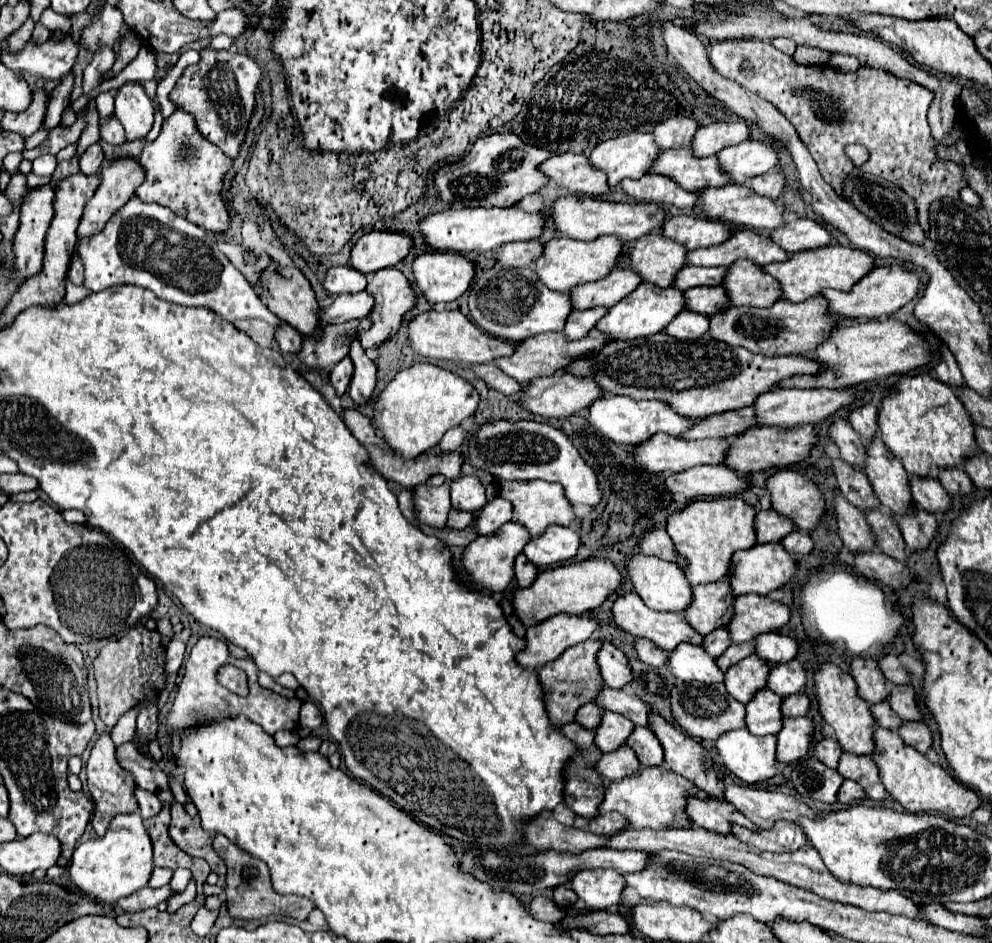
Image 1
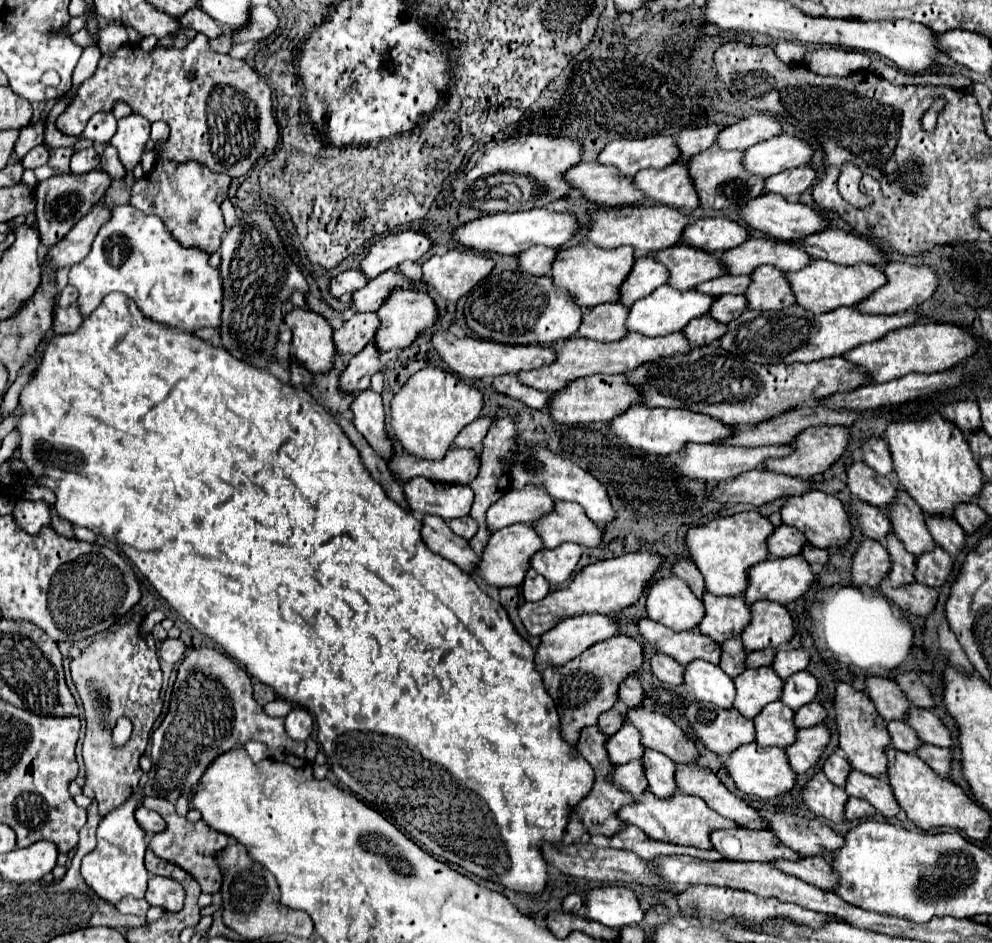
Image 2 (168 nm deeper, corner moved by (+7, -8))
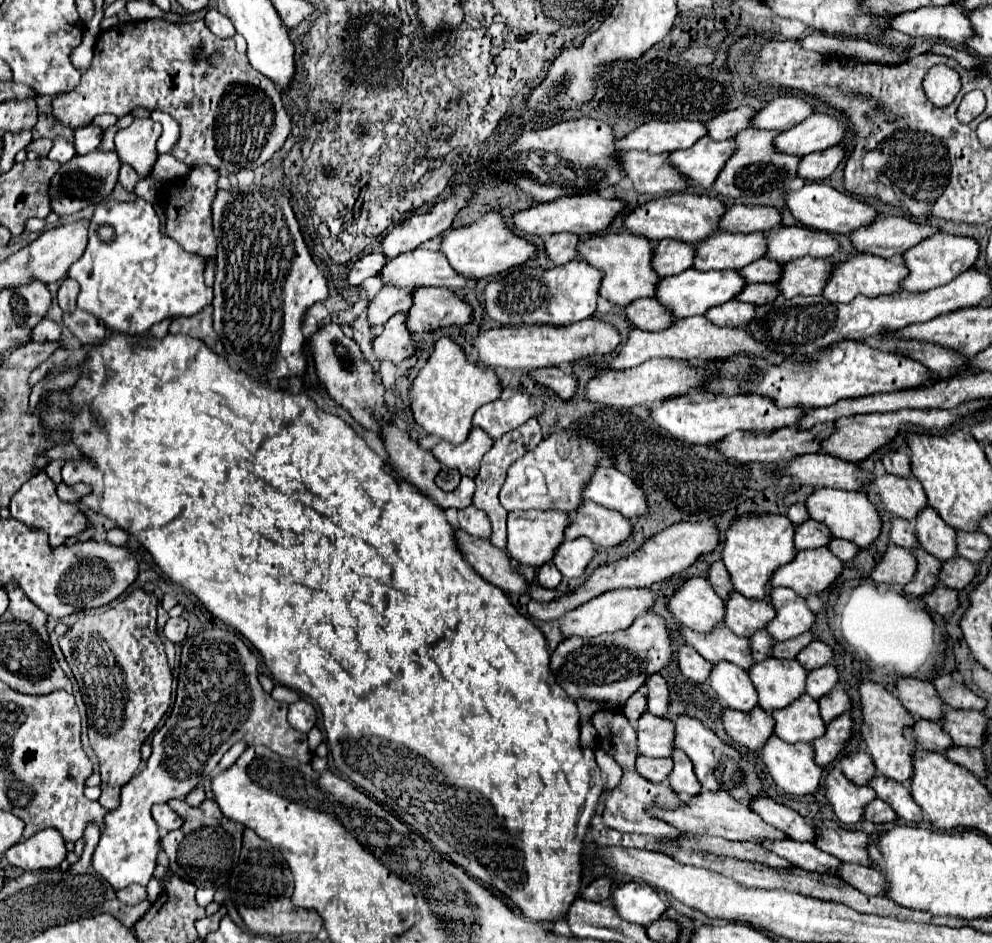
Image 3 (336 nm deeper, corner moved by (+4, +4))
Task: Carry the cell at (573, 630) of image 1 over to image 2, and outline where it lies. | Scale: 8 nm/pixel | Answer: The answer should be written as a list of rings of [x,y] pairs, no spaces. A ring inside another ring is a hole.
[[[581,614],[581,616],[567,618],[541,636],[541,644],[539,644],[537,654],[535,654],[535,664],[537,666],[541,666],[541,664],[543,666],[565,664],[565,662],[573,660],[575,656],[579,656],[589,646],[615,636],[617,630],[619,630],[619,626],[615,622],[615,614]]]

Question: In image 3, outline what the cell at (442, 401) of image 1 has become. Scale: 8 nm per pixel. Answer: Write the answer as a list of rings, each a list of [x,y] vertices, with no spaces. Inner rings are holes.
[[[440,338],[434,346],[432,356],[426,366],[420,370],[416,380],[410,386],[410,410],[414,420],[434,436],[450,444],[460,444],[466,440],[472,428],[474,412],[500,396],[500,382],[496,374],[480,364],[466,360],[462,348],[450,338]]]

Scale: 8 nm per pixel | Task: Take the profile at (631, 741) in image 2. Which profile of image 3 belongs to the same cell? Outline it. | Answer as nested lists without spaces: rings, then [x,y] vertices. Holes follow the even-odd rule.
[[[644,712],[638,720],[638,754],[668,758],[672,752],[674,726],[668,718],[658,718],[650,712]]]

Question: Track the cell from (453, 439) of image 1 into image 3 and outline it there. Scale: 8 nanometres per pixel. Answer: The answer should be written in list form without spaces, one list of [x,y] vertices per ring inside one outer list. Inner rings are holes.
[[[514,394],[510,400],[488,402],[476,410],[472,426],[482,428],[494,440],[510,432],[512,428],[522,426],[528,418],[534,418],[542,412],[542,400],[530,394]]]

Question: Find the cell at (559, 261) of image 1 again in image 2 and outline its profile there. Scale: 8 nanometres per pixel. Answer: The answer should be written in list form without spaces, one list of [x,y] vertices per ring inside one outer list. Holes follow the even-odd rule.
[[[579,244],[571,248],[561,248],[557,260],[553,262],[551,278],[555,286],[569,290],[575,296],[579,306],[597,306],[597,304],[615,304],[621,298],[623,280],[627,280],[631,268],[635,264],[633,248],[621,246],[615,250],[605,250],[591,244]]]

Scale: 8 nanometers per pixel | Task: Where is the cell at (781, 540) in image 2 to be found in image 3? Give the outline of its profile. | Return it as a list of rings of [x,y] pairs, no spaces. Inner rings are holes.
[[[806,520],[796,526],[794,530],[794,546],[796,550],[806,550],[806,548],[820,548],[830,542],[832,534],[830,530],[816,522],[816,520]]]

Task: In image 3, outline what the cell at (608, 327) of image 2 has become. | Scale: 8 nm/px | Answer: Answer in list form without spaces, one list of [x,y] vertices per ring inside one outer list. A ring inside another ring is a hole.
[[[638,298],[634,302],[630,302],[628,306],[624,306],[622,316],[640,330],[662,330],[668,328],[674,320],[670,320],[670,316],[662,316],[662,310],[658,308],[658,304],[654,304],[654,298]]]

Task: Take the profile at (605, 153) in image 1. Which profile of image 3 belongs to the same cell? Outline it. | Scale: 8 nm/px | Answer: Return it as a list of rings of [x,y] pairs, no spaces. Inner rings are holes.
[[[646,122],[632,130],[628,136],[616,140],[618,150],[640,150],[648,154],[664,154],[672,150],[690,148],[698,138],[706,136],[702,122]]]

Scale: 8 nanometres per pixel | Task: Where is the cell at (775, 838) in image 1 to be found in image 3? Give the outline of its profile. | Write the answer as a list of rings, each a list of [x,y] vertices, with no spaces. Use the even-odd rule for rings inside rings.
[[[842,862],[836,870],[836,876],[844,880],[846,884],[862,890],[864,894],[878,894],[884,896],[884,880],[882,874],[876,868],[852,864],[852,862]]]

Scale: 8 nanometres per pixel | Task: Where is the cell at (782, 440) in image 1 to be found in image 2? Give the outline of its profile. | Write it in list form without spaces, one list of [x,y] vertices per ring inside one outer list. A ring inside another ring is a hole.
[[[817,426],[817,428],[807,428],[805,432],[799,434],[799,438],[793,442],[795,452],[785,458],[769,458],[763,468],[787,476],[797,476],[797,478],[811,478],[815,474],[823,474],[829,470],[847,450],[849,446],[849,430],[843,426]]]

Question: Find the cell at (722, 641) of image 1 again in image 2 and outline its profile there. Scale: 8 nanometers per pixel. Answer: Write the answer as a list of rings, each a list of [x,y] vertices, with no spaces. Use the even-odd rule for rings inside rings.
[[[731,638],[731,640],[725,640],[723,644],[723,654],[721,654],[721,668],[731,676],[739,676],[747,666],[745,666],[745,660],[747,660],[747,650],[741,642],[741,638]]]

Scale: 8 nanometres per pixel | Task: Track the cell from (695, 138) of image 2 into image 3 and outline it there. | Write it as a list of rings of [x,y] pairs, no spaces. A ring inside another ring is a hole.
[[[742,106],[742,108],[718,114],[716,118],[704,122],[708,138],[712,138],[712,140],[732,138],[738,130],[750,126],[750,116],[754,116],[754,110],[748,108],[748,106]]]

